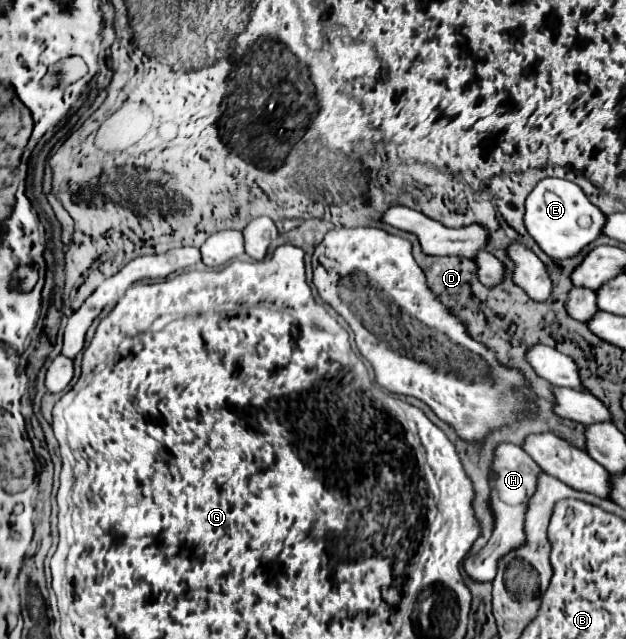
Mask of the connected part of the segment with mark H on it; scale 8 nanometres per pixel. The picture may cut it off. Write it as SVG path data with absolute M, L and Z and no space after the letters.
M501 442L493 452L491 472L493 474L491 474L491 482L489 482L489 490L491 490L489 506L491 506L491 512L495 518L495 526L493 526L489 542L477 554L469 554L463 562L467 576L471 576L475 582L491 582L497 572L497 560L501 556L505 556L507 552L525 544L523 520L525 520L527 500L535 492L535 482L537 482L537 476L541 474L541 468L519 446Z

